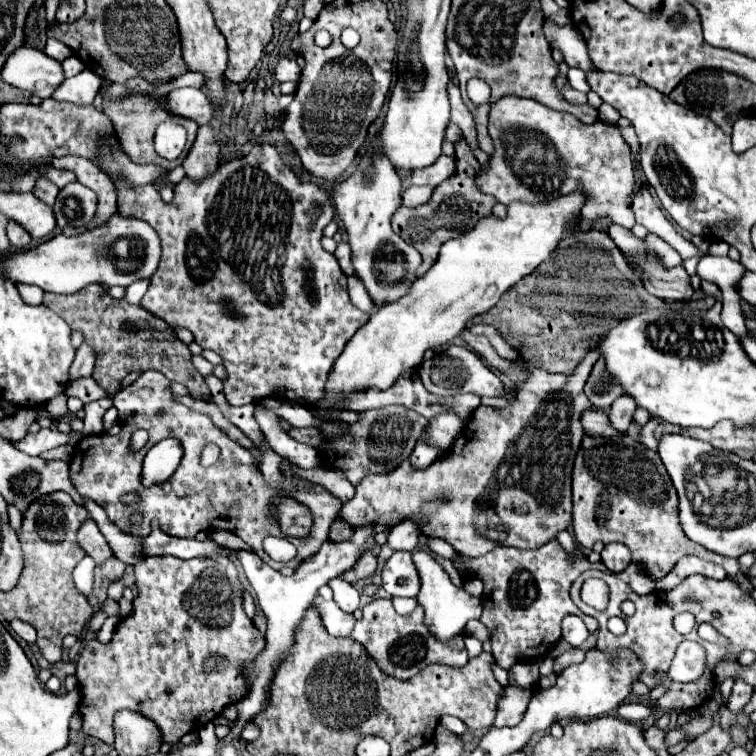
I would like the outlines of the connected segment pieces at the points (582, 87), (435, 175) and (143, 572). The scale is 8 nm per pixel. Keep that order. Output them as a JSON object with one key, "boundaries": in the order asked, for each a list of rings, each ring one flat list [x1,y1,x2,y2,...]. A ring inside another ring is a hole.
{"boundaries":[[[570,69,570,71,568,71,568,83,570,83,576,91,582,91,582,93,588,93,588,91,590,91,582,69]],[[440,155,438,161,432,163,430,167,424,167,424,169,414,171,412,173,412,183,414,185,430,185,430,187,436,187,444,179,452,177,454,171,456,171,456,157]],[[172,555,146,557,134,565,134,577,138,595,132,603,132,615,118,621,110,643,102,645,92,639,78,659,76,679,82,691,82,703,78,707,84,719,82,731,102,739,106,745,114,745,114,715,116,711,128,709,152,719,152,723,160,727,162,741,176,747,182,735,214,721,226,705,236,703,244,695,244,667,264,649,264,635,254,627,242,607,244,589,234,563,226,555,206,559,178,559],[208,653,224,655,228,665,210,673,204,671,202,663]]]}

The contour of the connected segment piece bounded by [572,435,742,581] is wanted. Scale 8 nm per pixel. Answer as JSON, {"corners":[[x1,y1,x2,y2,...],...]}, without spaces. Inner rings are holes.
{"corners":[[630,435,608,439,584,437,574,463,572,497,572,527,576,541,586,549,592,549,596,541,624,543,632,551,632,561,642,565,652,581,664,579,664,575,668,575,668,571,684,555,696,555,700,559,722,565,728,575,742,573,738,559,716,555,692,543,684,535,678,517,678,495,672,487,670,475,666,473,658,453,640,445],[628,491,638,491,638,499]]}

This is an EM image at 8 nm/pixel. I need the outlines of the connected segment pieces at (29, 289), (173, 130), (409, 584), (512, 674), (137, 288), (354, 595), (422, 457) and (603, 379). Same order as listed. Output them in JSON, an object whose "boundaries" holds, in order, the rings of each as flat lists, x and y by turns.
{"boundaries":[[[19,283,16,286,25,303,28,303,29,305,39,305,42,303,44,291,38,286,22,283]],[[168,119,168,121,160,123,160,127,156,129,154,145,156,145,158,155,174,159,182,153,184,145,186,145,186,129,180,123,176,123,174,119]],[[396,551,382,569,382,587,392,597,416,597,420,575,412,563,410,551]],[[536,661,516,663,516,665,508,671,508,679,510,679,510,685,514,685,514,687,538,689,538,685,540,685,538,663,536,663]],[[136,281,136,283,132,283,132,285,126,289,124,301,128,301,128,303,140,303,140,299,144,297,144,293,146,293,146,289,148,289,148,283,150,283,150,281]],[[336,577,336,579,332,579,330,587,332,587,332,591,334,591,334,601,336,601,344,611,352,613,354,609,358,609,360,591,358,591,352,583,344,581,342,577]],[[418,441,410,455,410,463,412,463,412,467,428,467,428,463,432,463,436,459,436,455,438,455,436,447,430,447,424,441]],[[598,359,594,363,592,373,588,377,588,383,584,387,584,393,596,409,608,409,622,395,620,385,606,373,604,359]]]}

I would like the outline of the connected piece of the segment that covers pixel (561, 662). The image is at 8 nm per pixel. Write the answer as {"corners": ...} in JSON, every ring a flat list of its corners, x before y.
{"corners":[[570,649,570,651,566,651,566,653,562,653,560,657,556,657,554,659,554,673,558,675,564,667,570,667,570,665,574,665,574,663,580,663,582,659,584,659,584,649]]}

